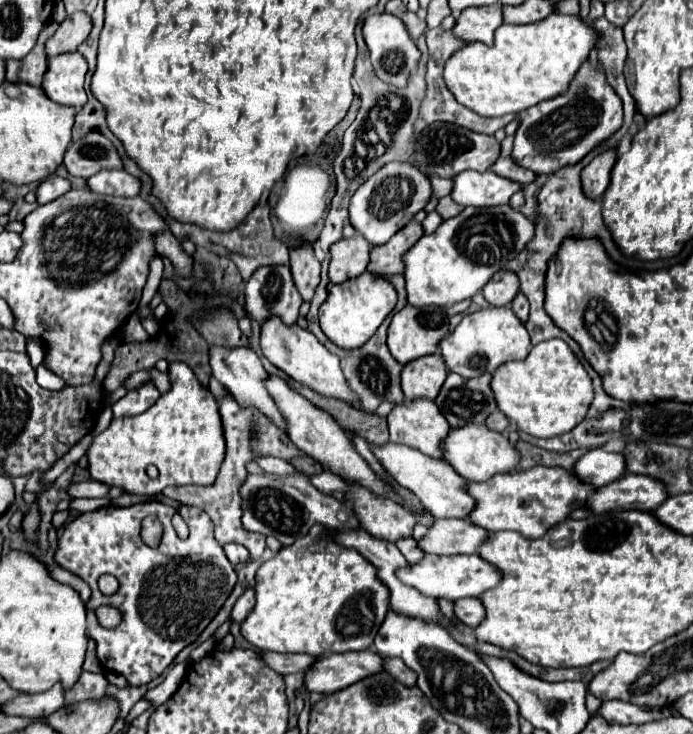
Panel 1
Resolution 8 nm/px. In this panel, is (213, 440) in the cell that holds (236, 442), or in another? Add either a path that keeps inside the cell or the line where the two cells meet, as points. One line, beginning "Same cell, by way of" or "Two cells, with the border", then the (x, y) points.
Two cells, with the border (162, 493), (167, 487), (173, 485), (191, 484), (205, 486), (215, 482), (226, 453), (226, 441), (219, 413), (218, 400)

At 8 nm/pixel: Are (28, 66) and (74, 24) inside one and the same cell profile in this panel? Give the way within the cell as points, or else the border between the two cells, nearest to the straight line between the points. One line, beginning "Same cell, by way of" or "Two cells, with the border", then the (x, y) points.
Two cells, with the border (48, 58), (46, 56), (44, 48), (46, 42), (55, 34), (55, 31), (58, 29), (58, 24)

